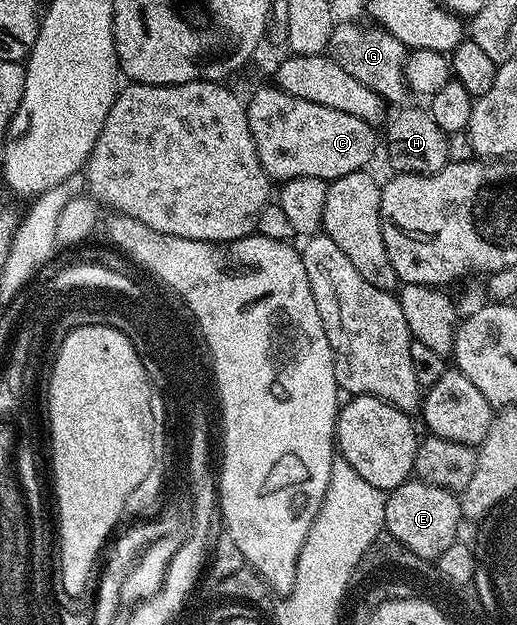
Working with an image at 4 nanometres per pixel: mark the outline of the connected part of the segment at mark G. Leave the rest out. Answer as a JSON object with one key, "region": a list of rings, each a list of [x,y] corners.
{"region":[[[335,24],[331,35],[328,53],[334,58],[352,79],[360,79],[364,87],[376,91],[387,103],[402,101],[408,96],[408,82],[406,80],[406,62],[408,50],[400,43],[400,39],[393,37],[388,30],[377,24],[370,25],[342,25]]]}

